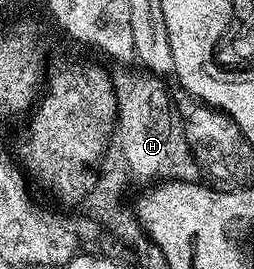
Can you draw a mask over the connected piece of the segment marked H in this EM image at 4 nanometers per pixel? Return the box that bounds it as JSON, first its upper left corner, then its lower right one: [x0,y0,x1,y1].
[86,67,202,242]

